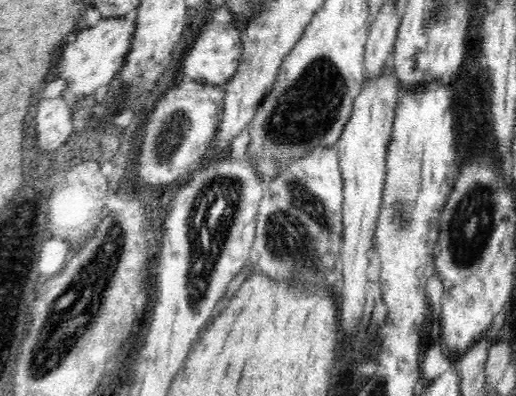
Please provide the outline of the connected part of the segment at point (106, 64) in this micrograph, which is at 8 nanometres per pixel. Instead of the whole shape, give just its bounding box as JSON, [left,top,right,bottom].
[57,17,135,100]

